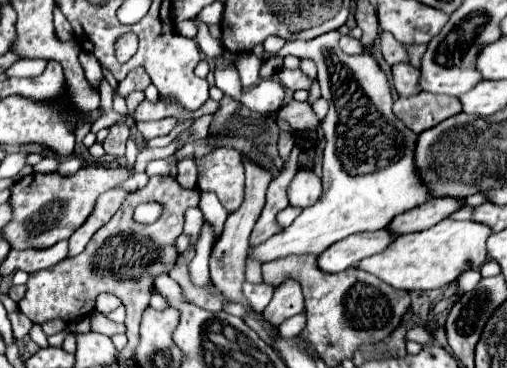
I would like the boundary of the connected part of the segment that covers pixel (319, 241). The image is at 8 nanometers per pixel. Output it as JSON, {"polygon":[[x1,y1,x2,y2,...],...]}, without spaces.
{"polygon":[[330,31,310,41,290,41,280,51,280,57,290,53,316,63,322,97,330,105,324,121,324,193,316,205,306,207,288,229,250,247,248,257,258,263,288,255,320,255,348,235,384,229,398,213,422,205,428,199,422,179,414,173,416,135,394,117,390,85,384,71,368,53,346,55,338,41,340,33]]}

